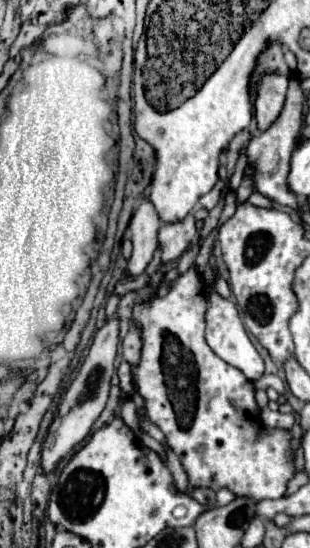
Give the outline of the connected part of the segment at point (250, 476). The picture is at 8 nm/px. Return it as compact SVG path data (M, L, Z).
M190 266L184 274L172 268L164 274L160 286L170 288L166 296L152 294L148 300L134 304L132 310L134 324L142 332L142 354L138 366L132 368L132 378L138 394L146 400L148 418L168 436L166 444L178 454L194 488L210 488L214 492L230 488L236 496L248 496L254 500L282 498L286 484L294 474L294 464L288 454L290 432L258 426L258 412L254 414L250 410L258 408L254 400L254 384L238 368L218 358L206 344L204 316L208 306L208 288L204 286L202 274L196 266Z

